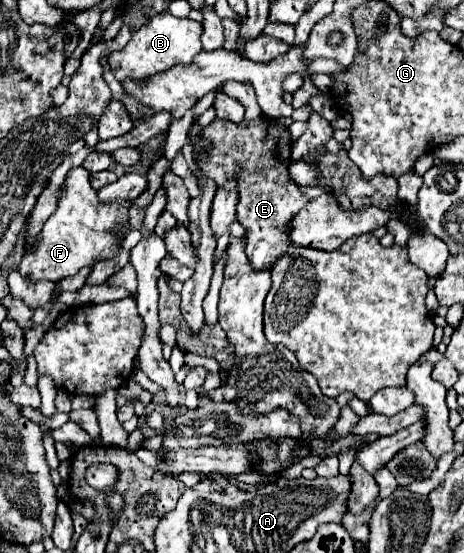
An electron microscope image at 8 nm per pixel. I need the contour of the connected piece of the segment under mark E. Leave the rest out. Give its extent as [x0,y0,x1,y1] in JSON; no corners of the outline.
[201,115,309,271]

